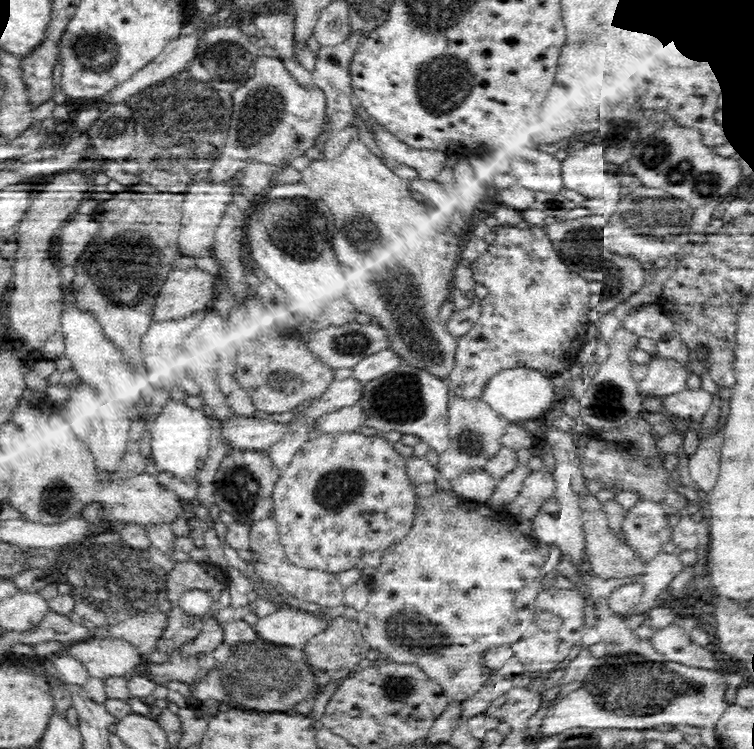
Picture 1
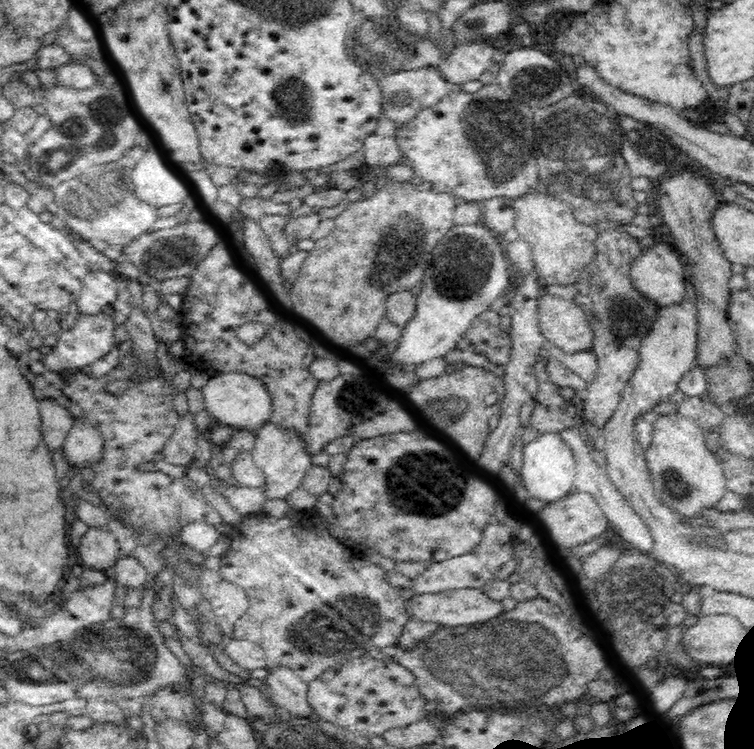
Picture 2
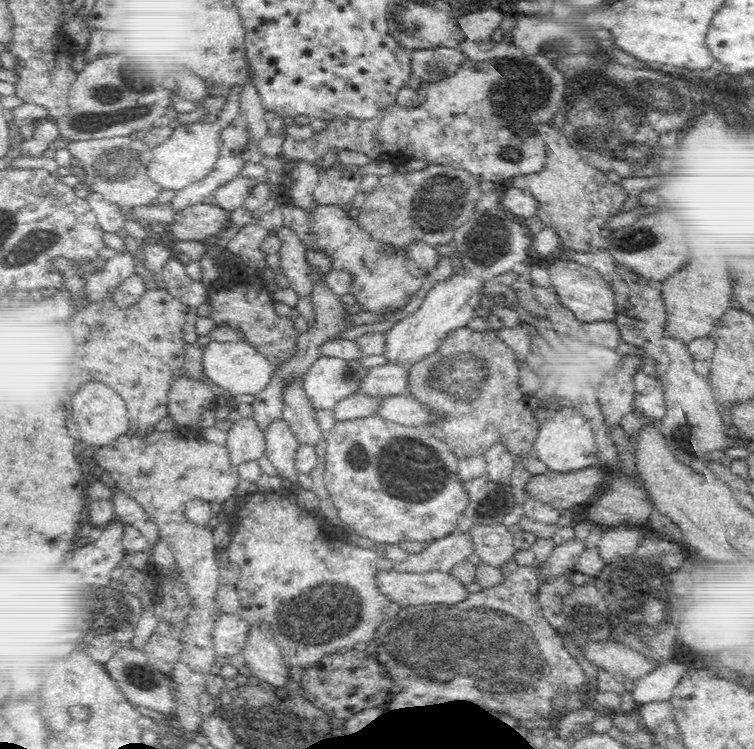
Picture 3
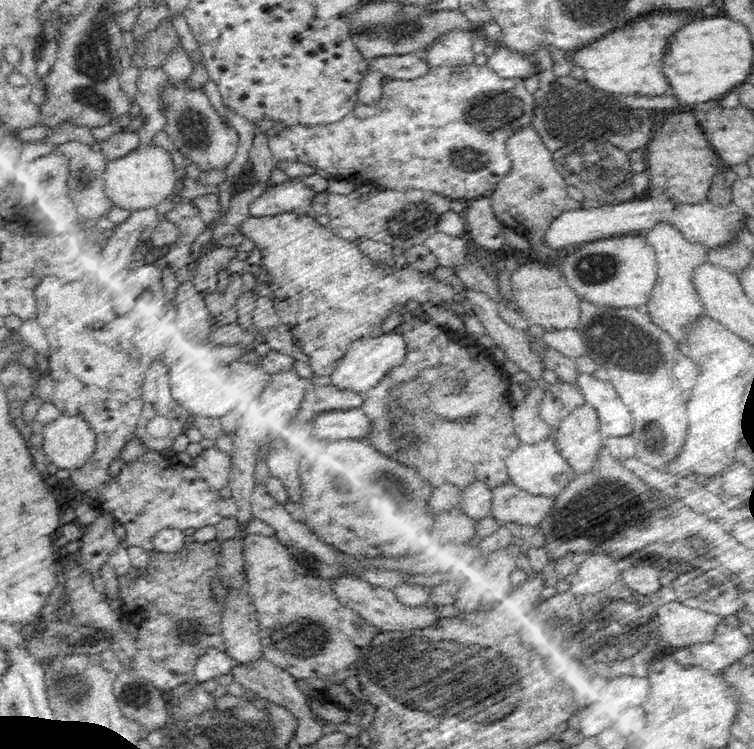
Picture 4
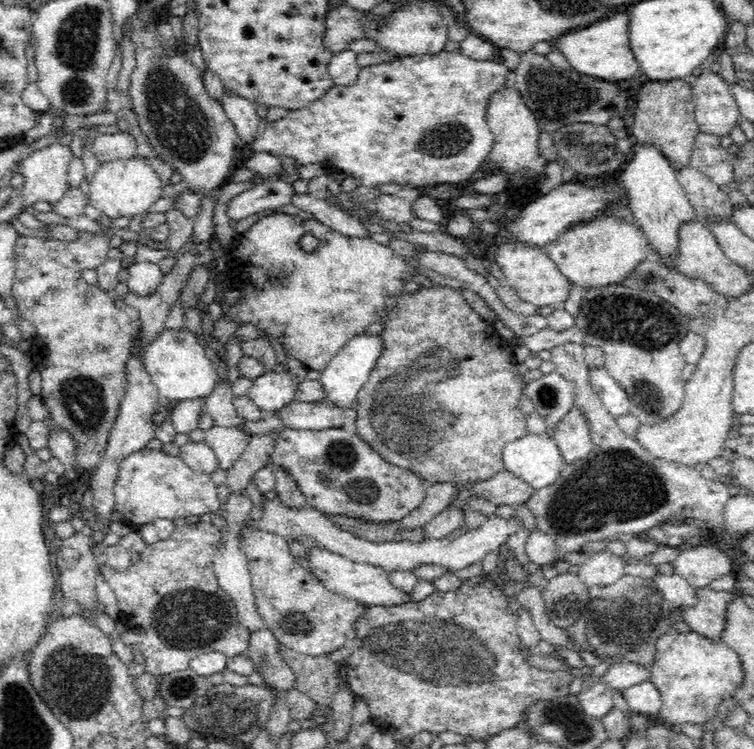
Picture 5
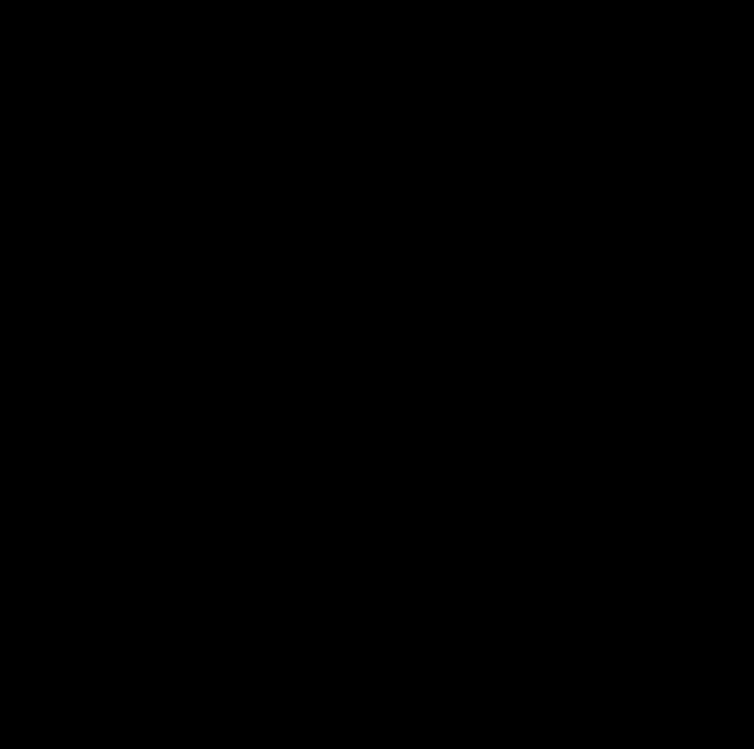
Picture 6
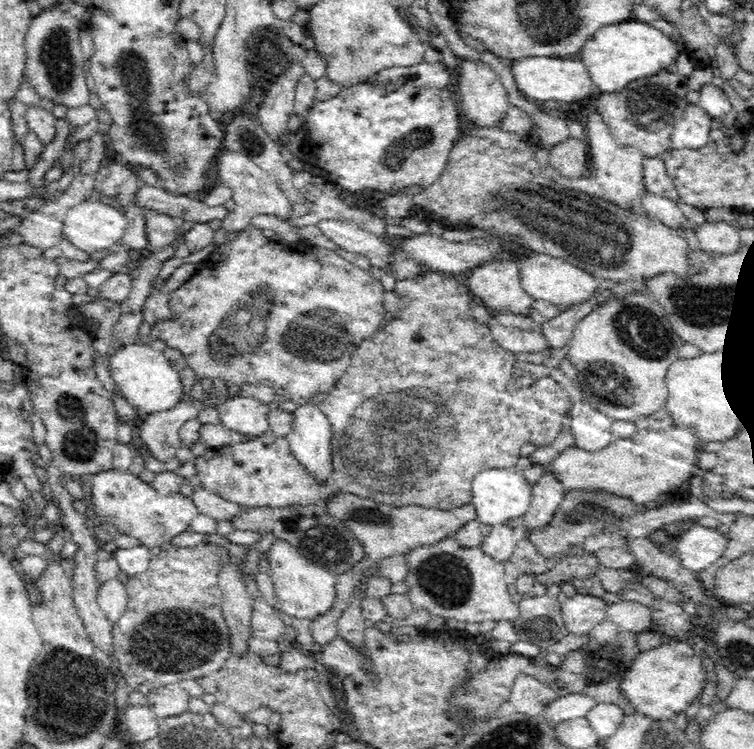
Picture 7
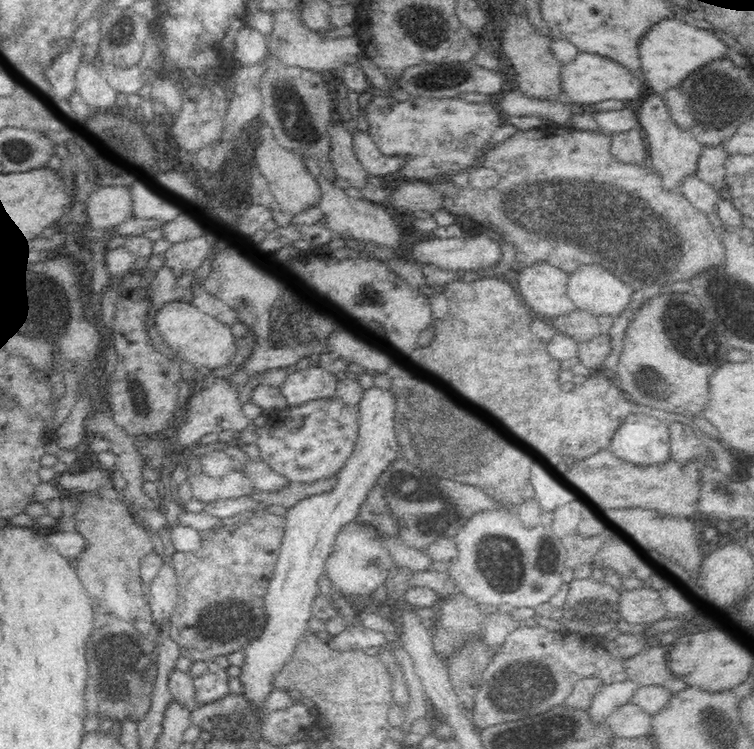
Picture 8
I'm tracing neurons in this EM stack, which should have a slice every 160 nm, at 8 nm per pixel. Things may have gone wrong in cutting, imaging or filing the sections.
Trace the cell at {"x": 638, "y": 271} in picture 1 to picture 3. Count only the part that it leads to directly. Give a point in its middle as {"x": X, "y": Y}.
{"x": 204, "y": 222}

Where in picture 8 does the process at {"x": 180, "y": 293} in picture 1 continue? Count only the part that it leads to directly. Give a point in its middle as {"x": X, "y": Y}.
{"x": 544, "y": 288}

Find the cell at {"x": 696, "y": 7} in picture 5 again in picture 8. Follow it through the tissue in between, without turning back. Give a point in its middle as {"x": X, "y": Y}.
{"x": 671, "y": 50}

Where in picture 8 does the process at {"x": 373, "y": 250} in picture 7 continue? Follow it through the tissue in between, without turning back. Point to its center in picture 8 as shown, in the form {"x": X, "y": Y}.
{"x": 358, "y": 219}

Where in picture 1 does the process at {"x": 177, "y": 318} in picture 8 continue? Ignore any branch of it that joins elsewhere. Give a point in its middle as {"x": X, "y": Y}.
{"x": 518, "y": 393}

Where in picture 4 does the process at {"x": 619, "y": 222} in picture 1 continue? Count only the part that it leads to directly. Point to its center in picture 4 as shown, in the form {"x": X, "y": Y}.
{"x": 86, "y": 188}

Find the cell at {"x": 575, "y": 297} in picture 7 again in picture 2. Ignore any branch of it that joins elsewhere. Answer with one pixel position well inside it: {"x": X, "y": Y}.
{"x": 659, "y": 274}

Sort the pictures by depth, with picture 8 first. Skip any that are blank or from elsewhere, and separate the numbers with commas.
8, 7, 5, 4, 3, 2, 1

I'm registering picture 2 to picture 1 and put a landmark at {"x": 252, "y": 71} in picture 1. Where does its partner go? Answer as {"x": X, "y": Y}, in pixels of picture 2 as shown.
{"x": 507, "y": 99}

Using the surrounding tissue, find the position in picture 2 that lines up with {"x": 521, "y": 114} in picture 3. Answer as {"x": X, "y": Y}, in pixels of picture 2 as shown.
{"x": 489, "y": 134}

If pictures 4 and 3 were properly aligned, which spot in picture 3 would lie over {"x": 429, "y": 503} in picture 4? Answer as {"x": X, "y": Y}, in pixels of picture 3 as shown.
{"x": 449, "y": 487}

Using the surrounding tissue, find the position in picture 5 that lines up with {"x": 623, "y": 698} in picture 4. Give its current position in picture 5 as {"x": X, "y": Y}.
{"x": 640, "y": 675}

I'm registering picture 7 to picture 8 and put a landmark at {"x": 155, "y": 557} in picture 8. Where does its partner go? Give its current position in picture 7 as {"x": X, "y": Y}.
{"x": 101, "y": 580}

